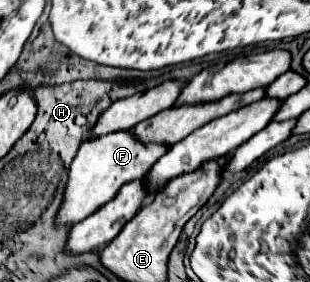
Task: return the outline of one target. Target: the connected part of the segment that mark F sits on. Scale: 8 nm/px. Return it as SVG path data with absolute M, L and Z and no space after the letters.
M119 130L115 134L105 134L103 138L93 138L81 144L73 164L69 166L69 182L65 188L65 202L59 210L57 224L77 224L95 210L99 210L103 204L115 198L119 188L125 182L143 178L147 170L169 150L171 146L163 146L161 142L139 142L135 134L129 134L129 130Z

